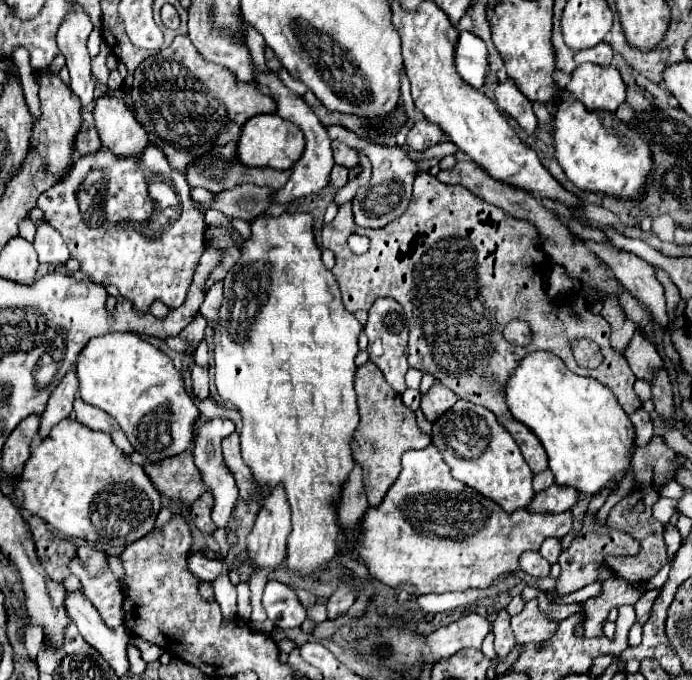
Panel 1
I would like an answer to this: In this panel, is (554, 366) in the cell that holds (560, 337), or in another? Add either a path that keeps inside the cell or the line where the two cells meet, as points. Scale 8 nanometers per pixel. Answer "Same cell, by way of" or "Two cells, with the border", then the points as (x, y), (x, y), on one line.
Two cells, with the border (515, 370), (524, 360), (524, 357), (527, 357), (530, 353), (549, 351), (561, 357), (565, 361), (566, 367), (572, 373), (591, 377), (592, 379)

